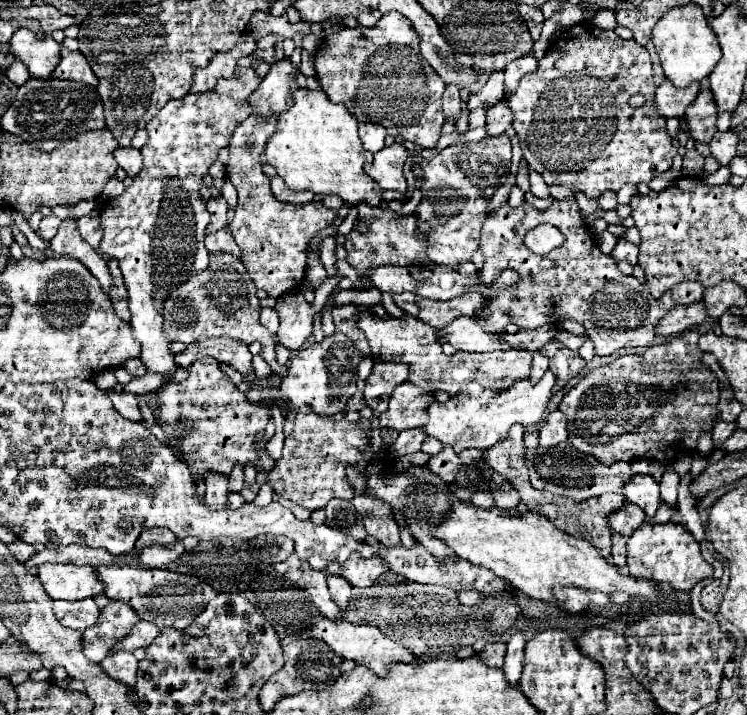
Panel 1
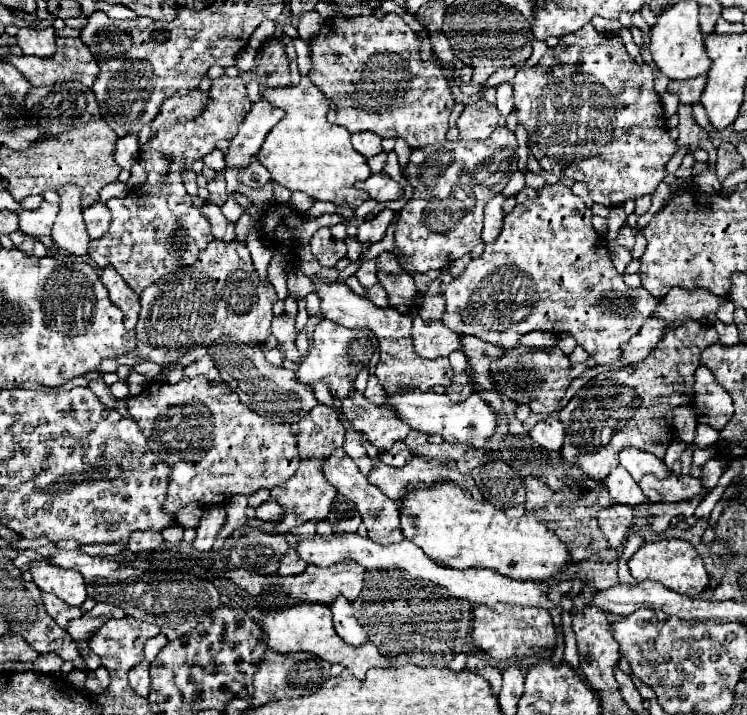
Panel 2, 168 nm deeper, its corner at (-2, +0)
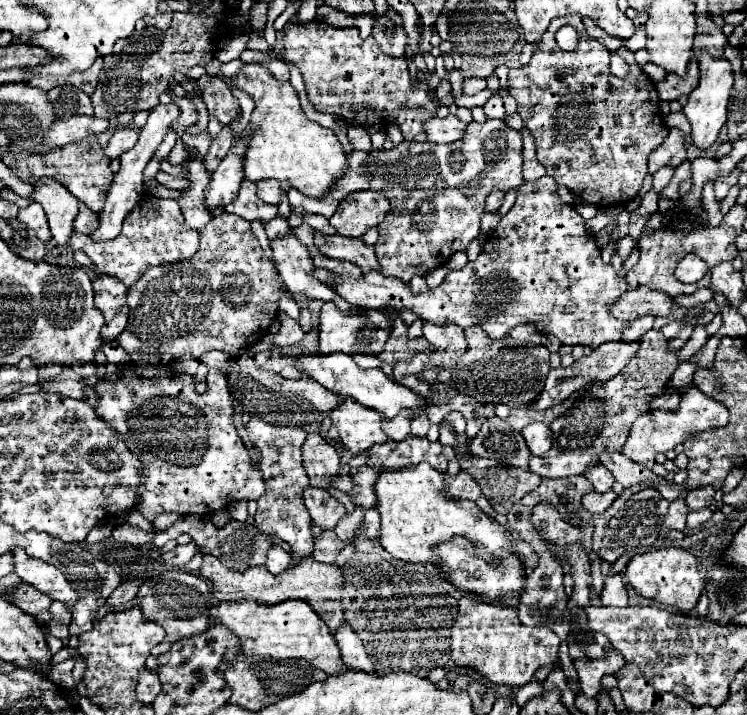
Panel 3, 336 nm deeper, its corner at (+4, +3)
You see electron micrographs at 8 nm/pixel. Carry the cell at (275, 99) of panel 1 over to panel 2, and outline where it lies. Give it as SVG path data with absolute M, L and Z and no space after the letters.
M266 99L254 103L252 111L246 115L238 135L230 141L228 153L224 157L226 167L244 169L250 165L250 159L260 151L268 131L284 117L282 109L272 107Z

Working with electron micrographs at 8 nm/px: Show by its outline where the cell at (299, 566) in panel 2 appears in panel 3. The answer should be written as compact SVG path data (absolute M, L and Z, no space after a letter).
M272 546L272 548L268 550L266 566L270 568L272 574L284 572L284 570L290 566L290 552L286 552L286 550L280 548L280 546Z

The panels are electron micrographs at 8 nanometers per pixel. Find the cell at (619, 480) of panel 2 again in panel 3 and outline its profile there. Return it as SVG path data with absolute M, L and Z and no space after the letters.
M596 466L596 468L592 468L592 472L586 472L584 476L594 484L596 492L608 492L608 490L612 490L612 486L616 482L612 472L608 472L604 466Z

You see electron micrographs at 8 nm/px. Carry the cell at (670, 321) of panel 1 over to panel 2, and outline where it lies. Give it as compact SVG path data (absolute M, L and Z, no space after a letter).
M654 317L646 319L638 335L634 335L634 339L630 339L626 347L622 347L620 365L634 365L644 361L648 353L656 347L656 343L664 337L664 333L666 333L666 323L662 319L654 319Z

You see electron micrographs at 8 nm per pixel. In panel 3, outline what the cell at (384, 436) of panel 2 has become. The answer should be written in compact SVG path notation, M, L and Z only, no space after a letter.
M350 397L344 398L344 402L330 413L330 417L332 424L340 430L336 440L342 442L352 454L388 442L388 436L382 430L384 416L356 404L356 400Z

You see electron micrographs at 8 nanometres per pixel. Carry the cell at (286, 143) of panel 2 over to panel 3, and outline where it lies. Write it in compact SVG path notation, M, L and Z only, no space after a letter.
M246 64L236 74L232 84L250 94L256 102L252 120L242 132L242 136L246 136L250 134L250 130L254 130L244 160L246 178L252 182L268 178L290 182L290 186L302 192L304 196L324 198L340 180L340 176L344 176L344 172L348 170L348 156L344 154L336 134L330 128L310 122L304 116L298 102L298 94L290 86L290 82L276 80L260 64Z

